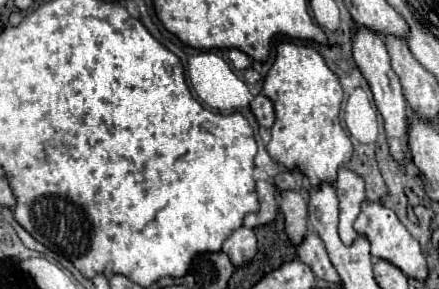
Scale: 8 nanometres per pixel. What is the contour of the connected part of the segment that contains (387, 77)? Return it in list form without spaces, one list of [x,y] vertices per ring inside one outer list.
[[[359,27],[355,31],[355,37],[353,37],[353,57],[357,61],[357,67],[359,71],[363,73],[363,77],[367,79],[371,91],[373,91],[373,99],[375,99],[375,105],[379,109],[379,113],[383,115],[385,119],[385,133],[387,133],[387,141],[389,141],[389,149],[391,149],[391,157],[401,163],[409,157],[409,151],[407,151],[407,131],[409,131],[409,111],[407,111],[407,103],[405,103],[405,97],[401,93],[401,83],[399,83],[399,77],[395,75],[395,71],[391,69],[391,61],[389,61],[389,53],[385,49],[385,41],[381,39],[381,35],[365,29],[365,27]]]

